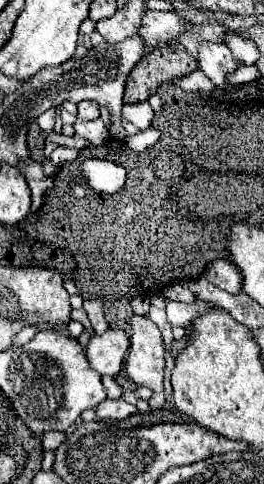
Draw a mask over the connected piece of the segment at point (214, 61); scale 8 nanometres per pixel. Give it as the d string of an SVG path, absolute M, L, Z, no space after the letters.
M201 42L199 46L199 68L219 88L227 86L227 74L235 72L243 64L233 58L231 50L223 42Z

